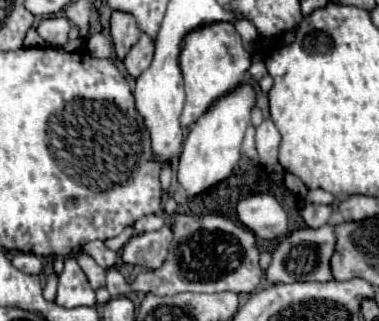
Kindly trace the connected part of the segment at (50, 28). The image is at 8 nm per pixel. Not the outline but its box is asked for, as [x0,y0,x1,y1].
[36,16,70,52]

